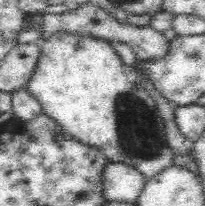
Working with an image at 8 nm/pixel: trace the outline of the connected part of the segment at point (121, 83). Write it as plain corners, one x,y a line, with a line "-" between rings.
56,31
36,43
40,56
26,89
41,104
42,112
62,124
64,133
100,145
110,162
133,166
148,179
177,164
155,101
142,87
137,71
124,64
108,40

